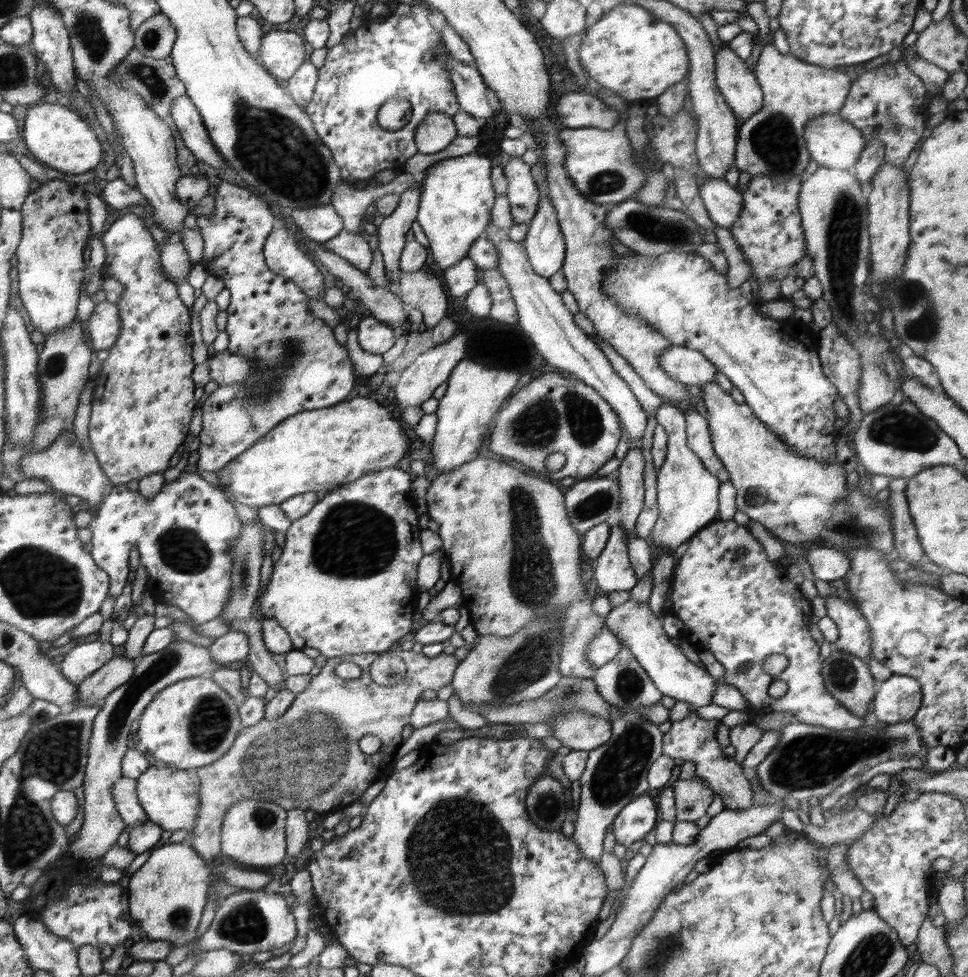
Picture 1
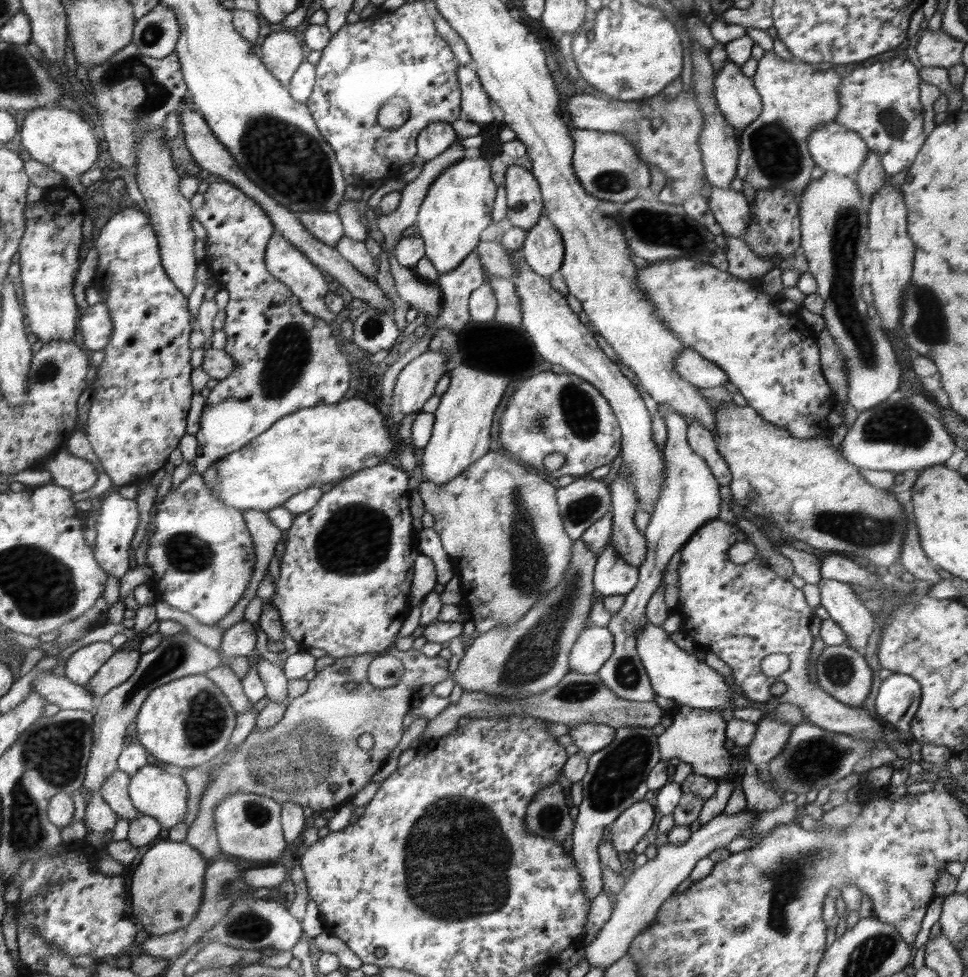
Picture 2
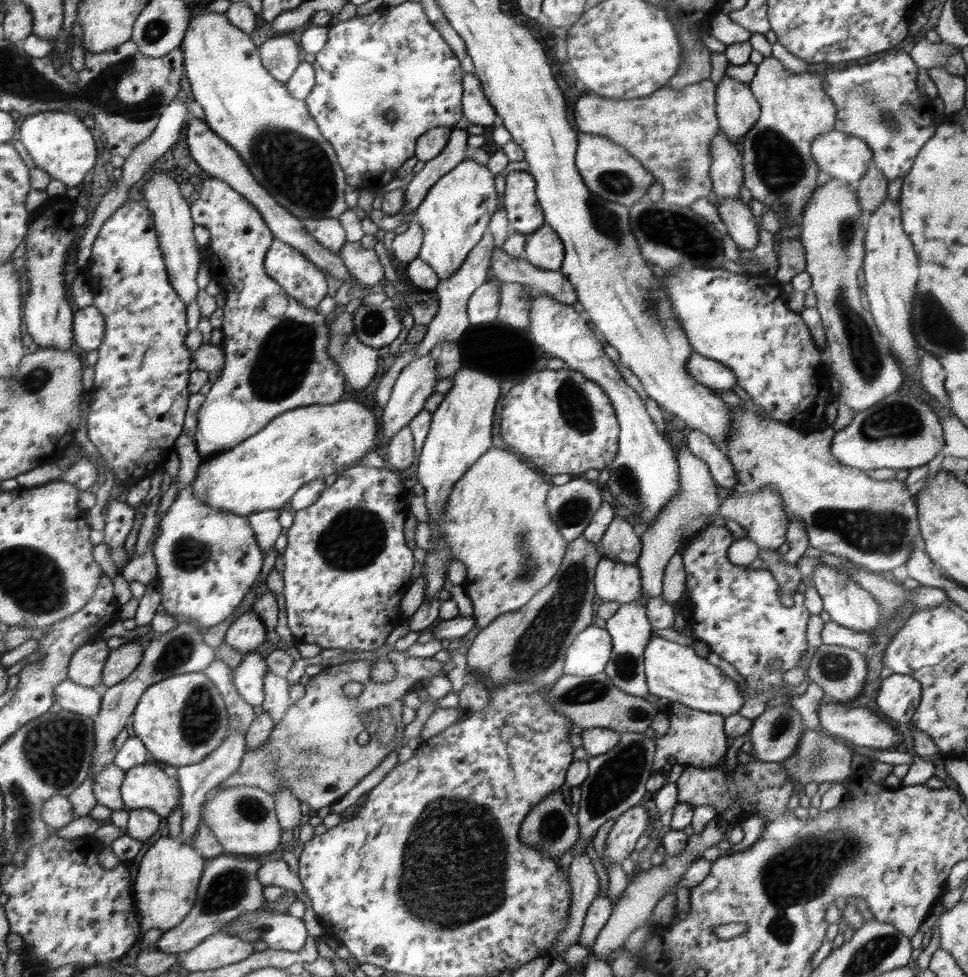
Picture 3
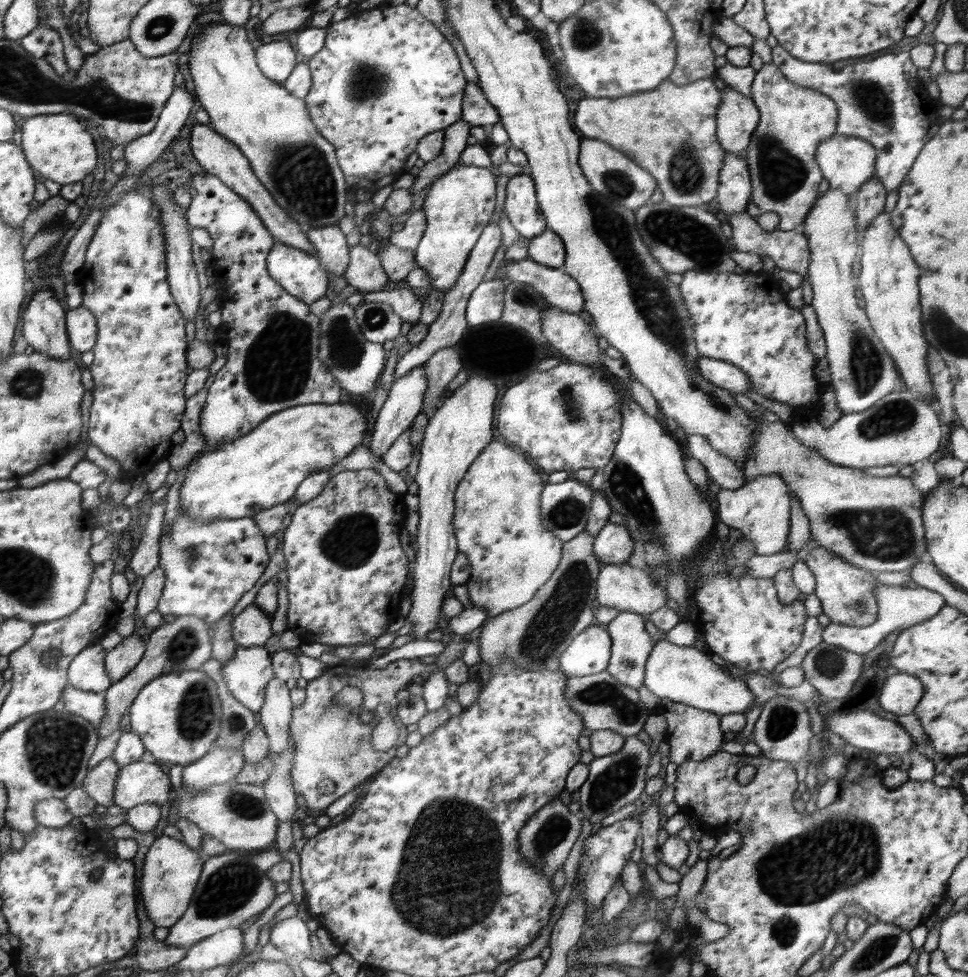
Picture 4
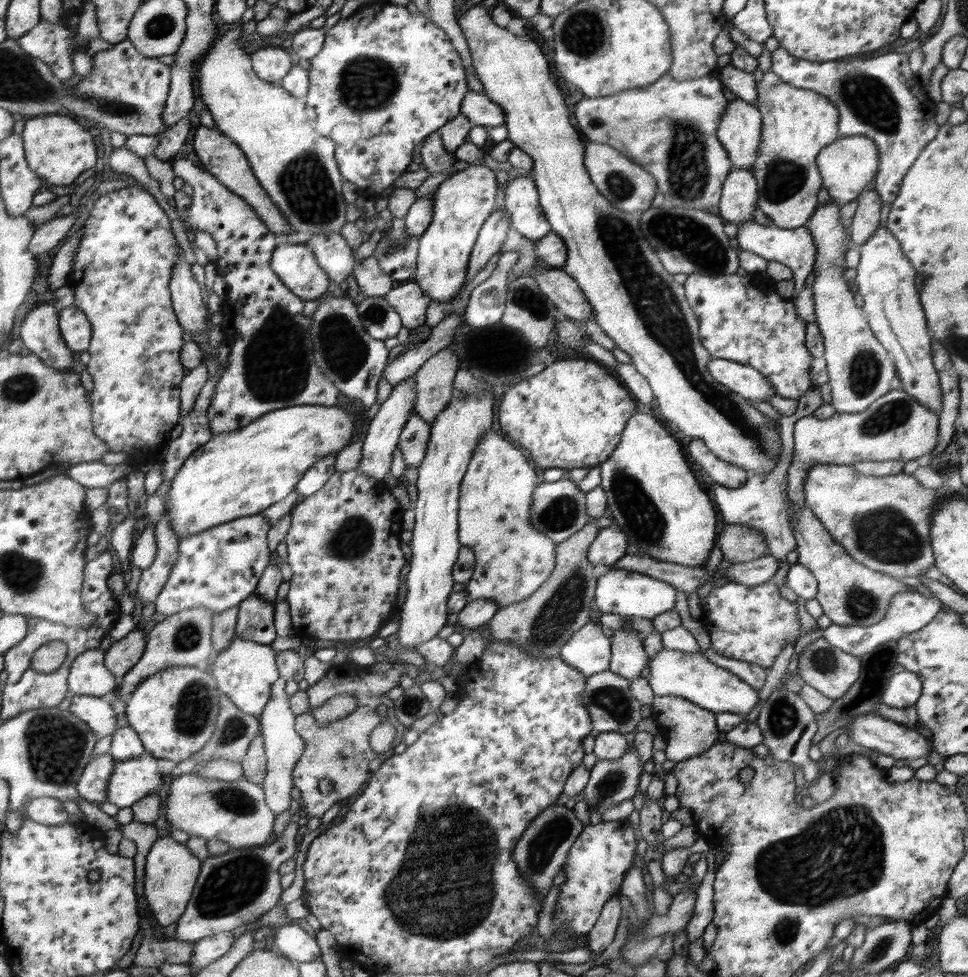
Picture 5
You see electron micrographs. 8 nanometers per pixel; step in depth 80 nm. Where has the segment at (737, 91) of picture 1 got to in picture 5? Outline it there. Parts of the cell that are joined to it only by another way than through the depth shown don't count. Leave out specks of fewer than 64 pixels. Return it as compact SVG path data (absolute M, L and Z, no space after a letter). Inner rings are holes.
M736 97L728 103L717 128L717 137L728 151L729 159L733 165L752 170L761 141L761 126L761 112L757 106L751 105L740 97Z

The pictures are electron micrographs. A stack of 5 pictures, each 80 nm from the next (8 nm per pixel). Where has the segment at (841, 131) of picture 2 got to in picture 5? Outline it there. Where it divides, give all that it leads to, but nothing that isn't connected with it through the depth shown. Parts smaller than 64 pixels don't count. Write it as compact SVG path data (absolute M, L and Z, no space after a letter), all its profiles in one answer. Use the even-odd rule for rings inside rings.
M862 135L840 137L827 144L818 153L816 159L822 180L832 199L846 204L857 196L872 182L879 167L879 152L876 143Z

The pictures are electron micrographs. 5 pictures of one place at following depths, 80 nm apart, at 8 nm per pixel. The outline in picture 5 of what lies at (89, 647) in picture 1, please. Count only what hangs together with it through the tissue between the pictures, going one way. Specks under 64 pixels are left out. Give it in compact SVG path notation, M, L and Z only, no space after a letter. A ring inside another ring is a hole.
M99 648L78 655L69 668L69 692L99 697L114 692L116 678L108 668L104 668L104 662L104 651Z

